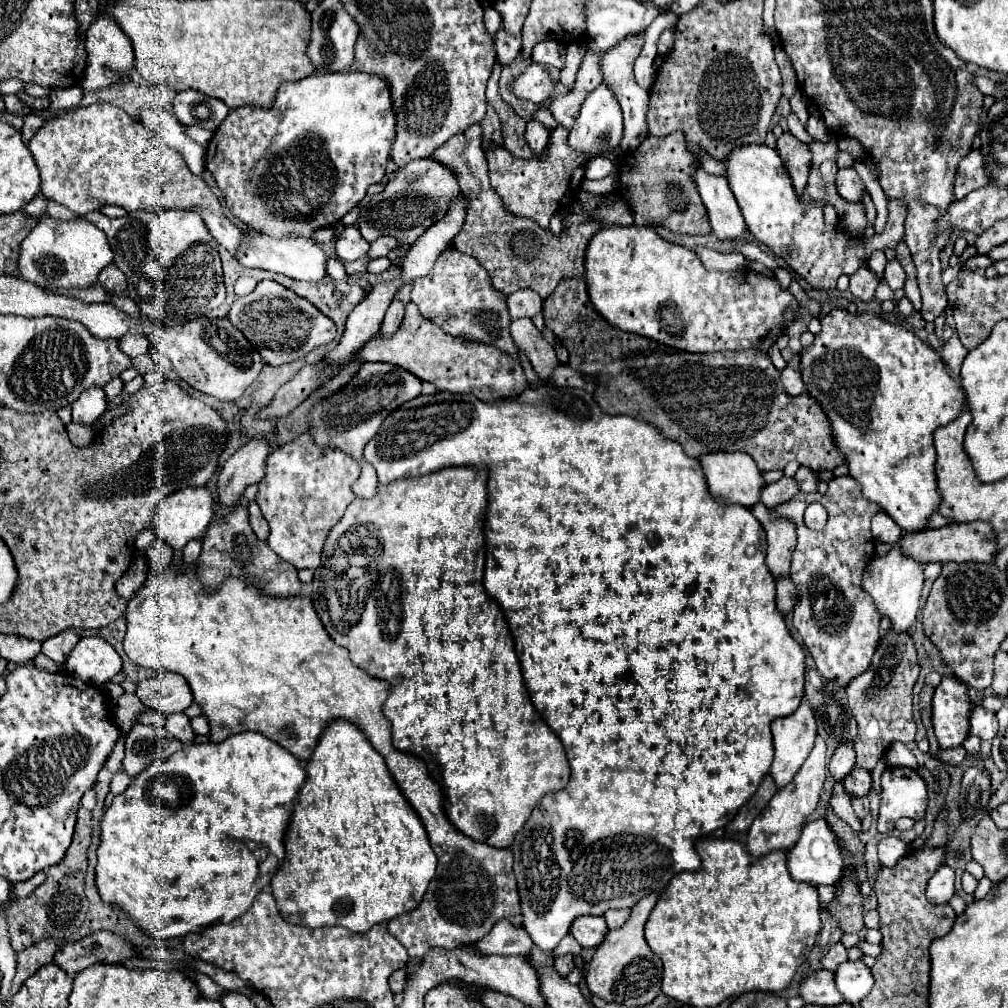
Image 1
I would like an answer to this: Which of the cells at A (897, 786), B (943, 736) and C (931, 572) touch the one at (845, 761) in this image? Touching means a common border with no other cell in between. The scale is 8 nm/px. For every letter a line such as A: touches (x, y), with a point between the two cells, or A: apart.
A: apart
B: apart
C: apart

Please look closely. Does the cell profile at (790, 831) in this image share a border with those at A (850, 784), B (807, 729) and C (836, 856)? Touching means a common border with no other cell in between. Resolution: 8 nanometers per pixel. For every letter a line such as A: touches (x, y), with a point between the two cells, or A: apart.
A: apart
B: touches (800, 767)
C: touches (798, 838)

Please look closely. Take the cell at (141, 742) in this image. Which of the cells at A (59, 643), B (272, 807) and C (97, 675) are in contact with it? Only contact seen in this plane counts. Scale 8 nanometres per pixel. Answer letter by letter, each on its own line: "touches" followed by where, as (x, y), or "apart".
A: apart
B: touches (157, 760)
C: apart

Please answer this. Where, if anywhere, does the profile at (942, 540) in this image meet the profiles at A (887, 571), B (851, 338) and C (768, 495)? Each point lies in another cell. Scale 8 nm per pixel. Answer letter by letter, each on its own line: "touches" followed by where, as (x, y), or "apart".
A: touches (908, 555)
B: touches (915, 532)
C: apart

